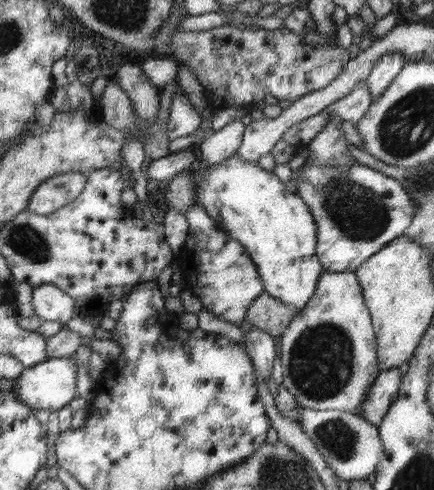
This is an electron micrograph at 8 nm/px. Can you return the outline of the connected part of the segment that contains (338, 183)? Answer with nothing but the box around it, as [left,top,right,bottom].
[294,162,416,272]

